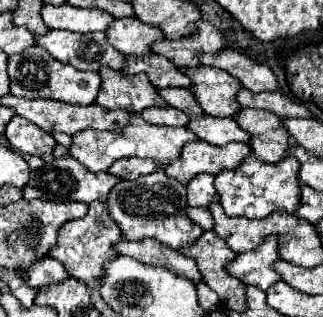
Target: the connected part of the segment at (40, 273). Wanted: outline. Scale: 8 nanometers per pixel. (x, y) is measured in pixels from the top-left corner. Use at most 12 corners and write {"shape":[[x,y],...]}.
{"shape":[[53,258],[33,262],[23,272],[31,288],[69,278],[63,264]]}

